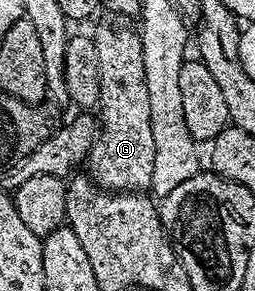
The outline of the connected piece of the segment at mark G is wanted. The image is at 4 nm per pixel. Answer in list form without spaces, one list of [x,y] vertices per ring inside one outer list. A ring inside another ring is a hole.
[[[132,24],[101,25],[91,33],[99,55],[99,132],[87,158],[88,176],[103,189],[128,193],[145,191],[155,171],[155,139],[151,136],[151,103],[143,75],[143,43]]]

